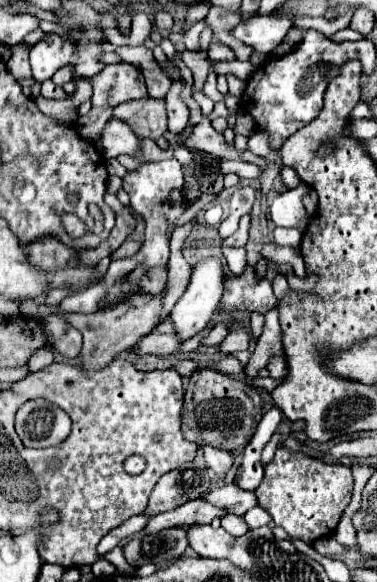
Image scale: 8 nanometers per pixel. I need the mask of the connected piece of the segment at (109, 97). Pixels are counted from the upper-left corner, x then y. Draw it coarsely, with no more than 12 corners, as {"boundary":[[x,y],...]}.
{"boundary":[[108,64],[92,82],[92,110],[76,132],[96,142],[112,110],[144,98],[144,76]]}

